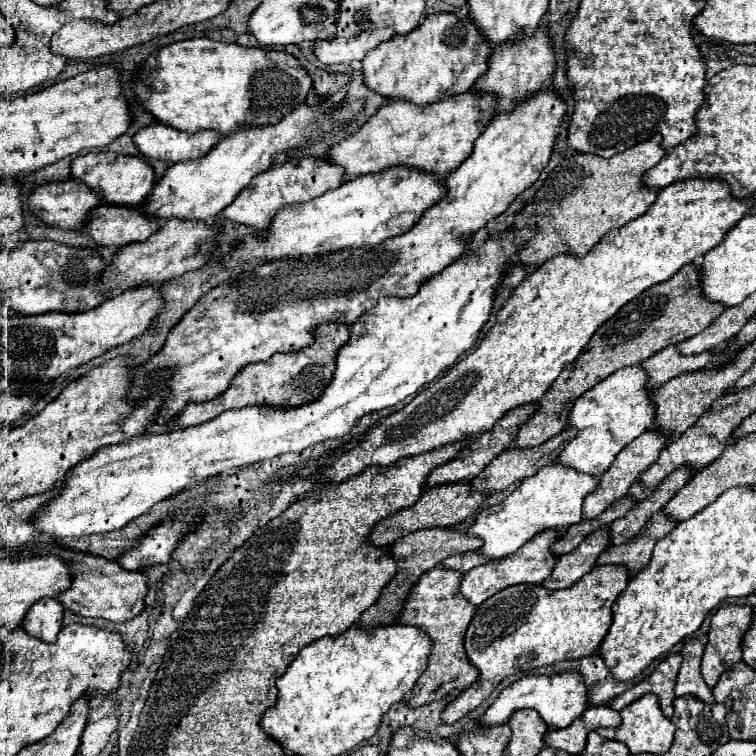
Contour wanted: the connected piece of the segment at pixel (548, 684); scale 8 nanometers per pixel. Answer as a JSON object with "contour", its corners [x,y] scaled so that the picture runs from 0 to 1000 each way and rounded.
{"contour":[[[765,886],[754,889],[741,889],[730,894],[693,894],[675,905],[672,910],[664,913],[659,926],[640,942],[640,947],[632,952],[638,960],[656,960],[656,958],[669,958],[672,950],[677,947],[680,939],[688,937],[706,937],[720,955],[735,963],[746,963],[757,958],[775,937],[778,937],[778,921],[775,921],[775,907],[772,897],[767,894]]]}

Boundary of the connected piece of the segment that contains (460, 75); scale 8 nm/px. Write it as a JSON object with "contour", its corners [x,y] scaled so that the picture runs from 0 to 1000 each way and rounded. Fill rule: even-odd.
{"contour":[[[598,16],[566,19],[561,29],[537,48],[497,61],[479,79],[484,114],[513,130],[534,130],[550,138],[569,138],[601,124],[619,122],[627,108],[646,93],[651,63],[640,58],[635,37],[619,21],[606,24]]]}

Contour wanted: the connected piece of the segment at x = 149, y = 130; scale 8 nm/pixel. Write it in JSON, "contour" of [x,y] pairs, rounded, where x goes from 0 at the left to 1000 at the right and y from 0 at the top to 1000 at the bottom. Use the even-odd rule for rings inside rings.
{"contour":[[[198,164],[177,177],[183,198],[193,209],[241,214],[270,206],[280,193],[291,188],[288,175],[233,175],[220,164]]]}

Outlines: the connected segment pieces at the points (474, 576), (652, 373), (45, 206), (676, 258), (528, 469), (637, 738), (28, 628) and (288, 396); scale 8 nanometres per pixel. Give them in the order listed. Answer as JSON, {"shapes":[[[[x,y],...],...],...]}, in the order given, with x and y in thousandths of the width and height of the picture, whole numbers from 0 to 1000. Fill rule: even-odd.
{"shapes":[[[[722,701],[722,704],[714,704],[698,720],[693,720],[688,728],[683,728],[677,735],[669,735],[669,738],[661,738],[661,741],[651,741],[646,746],[624,751],[622,757],[614,759],[614,767],[608,772],[608,783],[619,791],[622,799],[632,802],[632,799],[638,799],[640,794],[646,794],[648,788],[653,788],[656,783],[667,780],[672,775],[680,775],[680,772],[714,772],[714,770],[720,770],[730,759],[733,746],[738,741],[738,735],[733,735],[730,728],[728,728],[728,722],[735,714],[738,714],[738,701]]],[[[884,458],[884,460],[868,466],[865,471],[860,471],[857,476],[852,476],[849,487],[860,497],[860,503],[857,503],[860,513],[868,516],[868,513],[881,508],[892,497],[929,489],[939,476],[942,476],[942,466],[905,471],[905,468],[897,466],[894,458]]],[[[87,238],[48,249],[40,259],[40,278],[63,299],[108,304],[116,294],[116,280],[132,267],[132,257],[114,243]]],[[[899,238],[894,243],[886,243],[884,249],[876,249],[870,265],[857,275],[854,283],[833,291],[817,304],[799,310],[775,339],[738,336],[728,341],[706,360],[701,360],[696,370],[677,386],[675,397],[659,413],[656,429],[648,434],[648,439],[627,466],[603,479],[579,505],[569,508],[532,542],[516,548],[508,558],[503,558],[484,577],[479,577],[479,582],[466,595],[450,603],[437,603],[437,611],[431,611],[437,619],[429,627],[429,638],[450,638],[460,630],[476,627],[484,616],[513,616],[534,603],[558,601],[603,582],[630,579],[638,571],[646,571],[656,561],[656,556],[667,550],[667,545],[688,534],[712,532],[733,508],[738,495],[765,474],[767,463],[780,452],[783,442],[802,423],[807,423],[828,399],[833,399],[860,378],[889,368],[902,352],[918,347],[921,341],[950,325],[958,317],[960,307],[989,283],[995,270],[995,259],[974,265],[963,254],[963,243],[958,243],[958,238]]],[[[751,563],[751,566],[743,569],[738,577],[722,582],[722,585],[714,587],[714,590],[706,590],[706,593],[683,593],[683,590],[677,590],[677,593],[667,595],[659,606],[653,606],[653,608],[627,632],[624,646],[632,648],[632,651],[648,651],[648,653],[653,653],[653,651],[669,648],[672,643],[677,643],[677,640],[683,640],[683,638],[690,638],[693,632],[706,630],[717,616],[722,616],[722,614],[728,614],[728,611],[735,611],[738,603],[741,603],[741,598],[751,590],[751,585],[754,585],[759,577],[762,577],[762,566]]],[[[857,918],[820,939],[823,958],[812,963],[812,979],[828,984],[836,997],[884,995],[892,979],[892,958],[876,944],[870,923]]],[[[56,791],[37,807],[29,823],[29,833],[56,849],[71,852],[77,836],[82,833],[82,812],[85,804],[77,794]]],[[[434,426],[418,434],[415,444],[418,444],[418,452],[407,460],[399,460],[392,466],[370,466],[370,468],[362,468],[352,479],[323,484],[317,492],[310,495],[296,521],[270,534],[249,534],[241,550],[230,558],[230,563],[249,566],[265,558],[275,558],[286,553],[291,545],[299,545],[304,540],[323,540],[333,534],[360,534],[365,540],[389,540],[389,537],[405,534],[407,529],[415,529],[418,524],[423,524],[434,503],[439,503],[439,492],[444,484],[444,466],[450,463],[450,455],[460,450],[463,434],[458,429]]]]}

